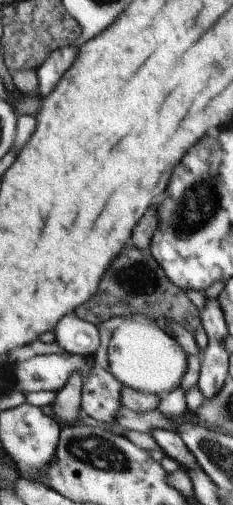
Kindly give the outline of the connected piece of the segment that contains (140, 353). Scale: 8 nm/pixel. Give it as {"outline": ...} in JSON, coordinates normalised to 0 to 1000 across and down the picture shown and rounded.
{"outline":[[[549,626],[421,644],[429,685],[403,693],[412,717],[489,741],[536,764],[639,780],[708,780],[781,764],[811,705],[738,657],[639,626]]]}

